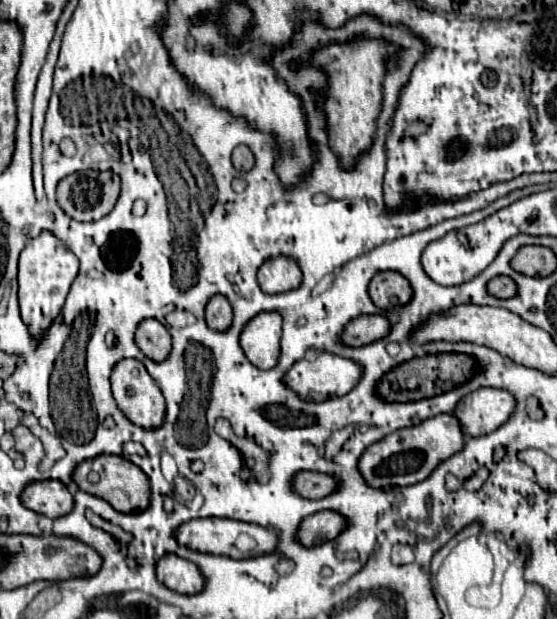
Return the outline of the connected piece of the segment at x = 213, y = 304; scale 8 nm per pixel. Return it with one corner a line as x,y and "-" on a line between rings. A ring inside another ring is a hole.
215,295
207,303
205,319
213,331
227,331
231,327
231,321
233,321
233,311
231,311
229,301
223,295

